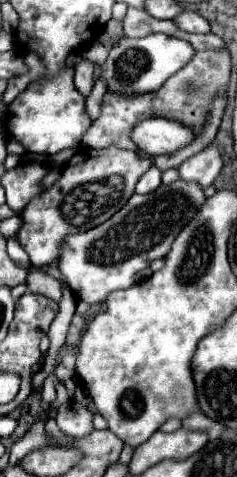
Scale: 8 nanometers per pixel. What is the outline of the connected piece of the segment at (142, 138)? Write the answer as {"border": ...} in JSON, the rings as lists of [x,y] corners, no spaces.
{"border":[[[153,116],[141,120],[139,124],[135,124],[135,128],[131,128],[131,140],[141,152],[149,156],[159,156],[175,152],[181,146],[189,144],[193,140],[193,132],[177,120],[163,120]]]}

